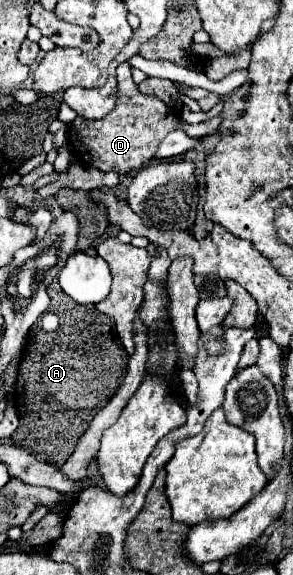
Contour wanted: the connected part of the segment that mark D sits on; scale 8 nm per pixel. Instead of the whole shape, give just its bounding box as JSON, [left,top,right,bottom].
[69,64,221,174]

